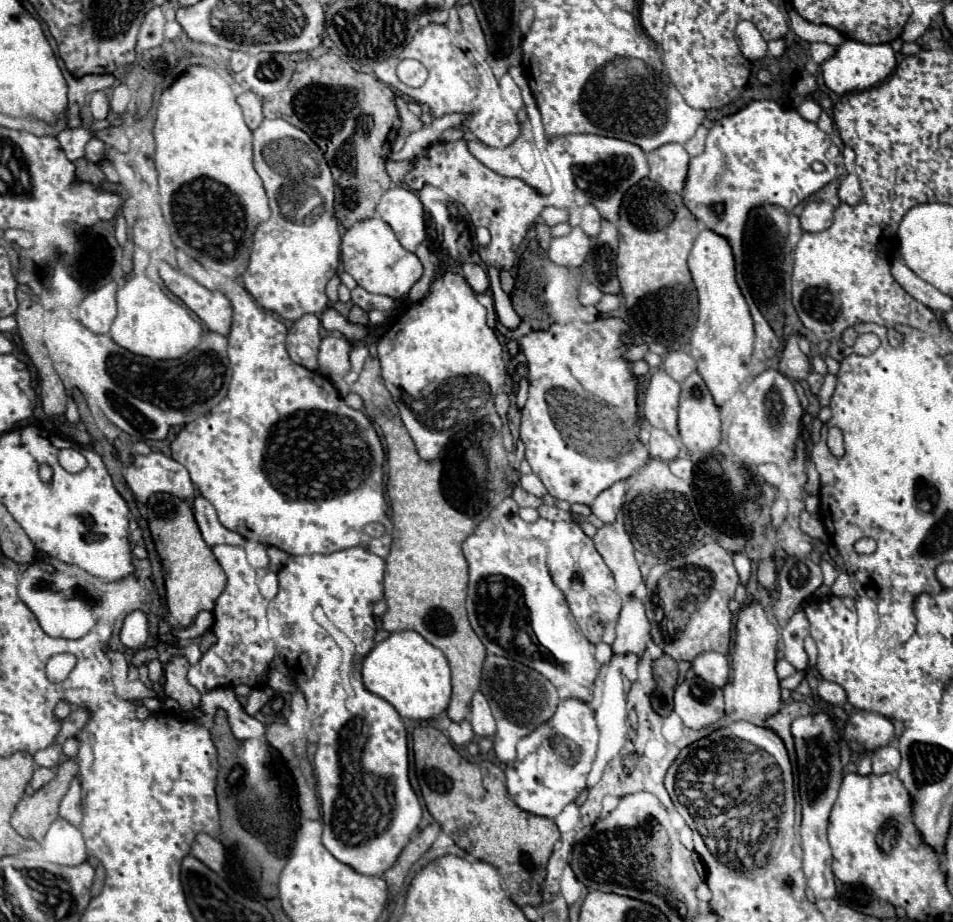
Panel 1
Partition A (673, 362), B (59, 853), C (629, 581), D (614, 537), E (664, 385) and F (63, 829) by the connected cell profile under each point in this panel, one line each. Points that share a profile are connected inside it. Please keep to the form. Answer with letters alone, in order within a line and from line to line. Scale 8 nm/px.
A
B F
C D
E

